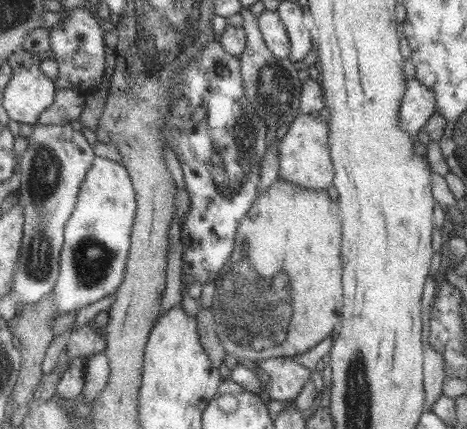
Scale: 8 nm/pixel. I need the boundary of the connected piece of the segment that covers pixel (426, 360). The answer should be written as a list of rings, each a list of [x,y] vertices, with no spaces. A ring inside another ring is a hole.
[[[427,347],[423,353],[422,387],[426,404],[425,411],[430,411],[434,400],[441,395],[445,380],[443,358],[432,347]]]

